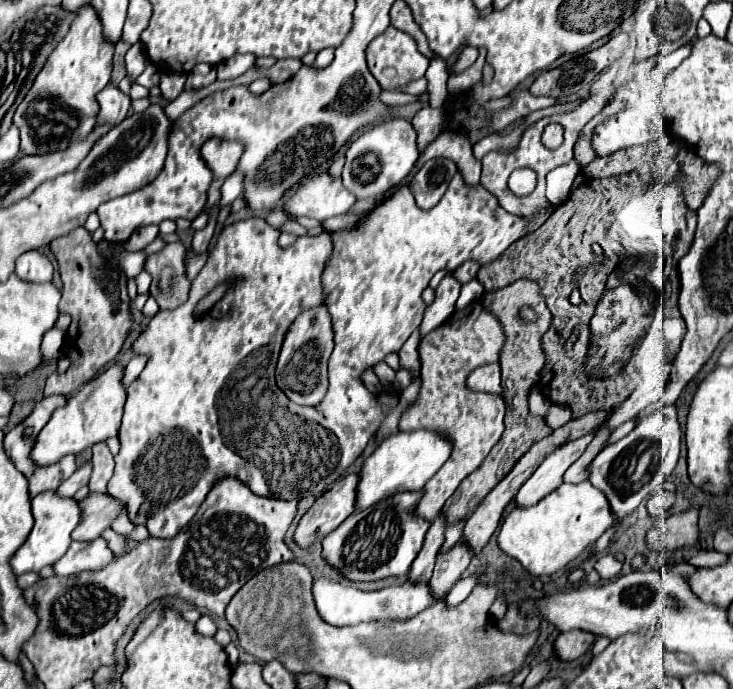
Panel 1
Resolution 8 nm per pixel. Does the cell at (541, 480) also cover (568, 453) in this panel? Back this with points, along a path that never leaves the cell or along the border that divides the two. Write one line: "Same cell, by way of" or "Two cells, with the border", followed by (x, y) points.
Same cell, by way of (558, 469)

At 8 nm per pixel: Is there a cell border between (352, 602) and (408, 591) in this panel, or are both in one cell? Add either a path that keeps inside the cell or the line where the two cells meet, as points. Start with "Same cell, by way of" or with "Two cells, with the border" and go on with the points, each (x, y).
Same cell, by way of (380, 597)

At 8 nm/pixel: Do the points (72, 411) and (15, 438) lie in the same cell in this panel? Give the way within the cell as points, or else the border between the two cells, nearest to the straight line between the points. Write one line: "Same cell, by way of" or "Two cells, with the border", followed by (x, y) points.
Two cells, with the border (37, 467), (31, 458), (31, 452), (36, 439), (40, 431), (50, 420), (52, 413), (58, 407), (63, 407), (66, 404), (67, 398)

